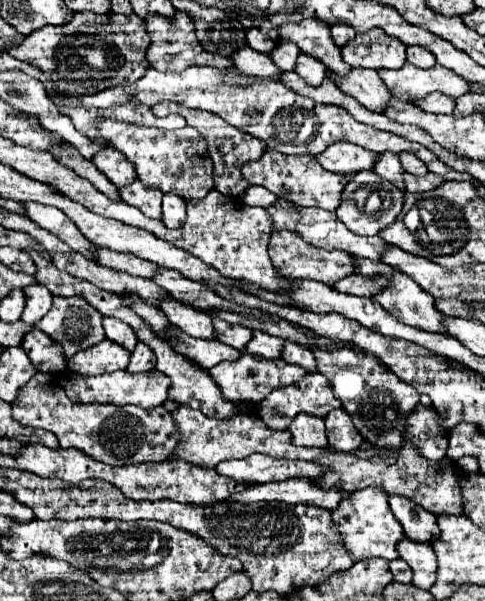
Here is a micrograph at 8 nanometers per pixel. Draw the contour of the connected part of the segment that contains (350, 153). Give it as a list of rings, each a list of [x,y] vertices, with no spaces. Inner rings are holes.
[[[339,141],[329,145],[323,153],[319,153],[315,157],[327,171],[333,173],[351,173],[351,171],[363,171],[363,169],[371,169],[377,153],[371,153],[367,149],[361,149],[353,143],[347,141]]]

